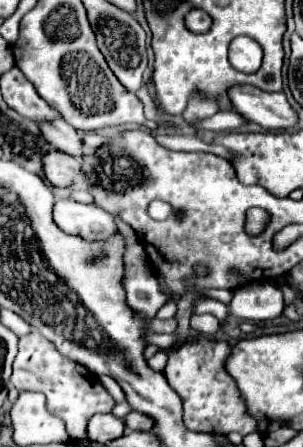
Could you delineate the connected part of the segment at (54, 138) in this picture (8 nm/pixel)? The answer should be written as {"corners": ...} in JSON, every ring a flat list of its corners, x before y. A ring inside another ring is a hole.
{"corners":[[50,122,50,126,40,126,42,134,46,134,46,140,60,152,82,156,82,134,76,132,70,124,62,122]]}

